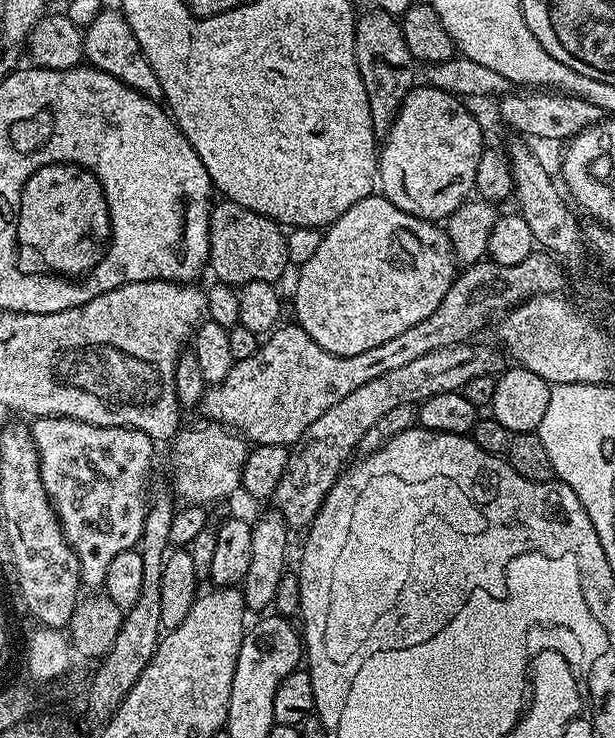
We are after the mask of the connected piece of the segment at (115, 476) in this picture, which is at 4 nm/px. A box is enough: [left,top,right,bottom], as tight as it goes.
[31,416,154,590]

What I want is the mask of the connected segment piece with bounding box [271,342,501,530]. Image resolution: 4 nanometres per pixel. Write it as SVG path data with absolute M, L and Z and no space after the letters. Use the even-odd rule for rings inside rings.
M465 342L446 346L442 350L430 350L430 354L422 354L422 358L417 358L415 362L401 366L399 370L381 374L371 382L366 382L366 386L358 386L358 390L346 394L346 398L342 398L338 406L330 406L330 410L326 410L326 414L322 414L318 422L310 422L302 438L291 445L286 474L282 474L282 482L278 482L278 490L274 490L271 499L275 511L279 512L289 529L304 530L312 523L326 494L353 459L352 452L357 451L363 434L378 418L385 417L390 410L407 403L418 406L426 398L439 392L461 391L466 382L470 382L470 378L495 373L501 367L501 353L495 347L471 348L472 346Z

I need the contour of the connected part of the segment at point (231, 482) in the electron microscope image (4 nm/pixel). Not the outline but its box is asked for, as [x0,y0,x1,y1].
[171,423,250,506]

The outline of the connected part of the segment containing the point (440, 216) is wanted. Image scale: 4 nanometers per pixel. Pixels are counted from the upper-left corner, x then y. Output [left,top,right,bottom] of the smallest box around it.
[378,86,486,222]

